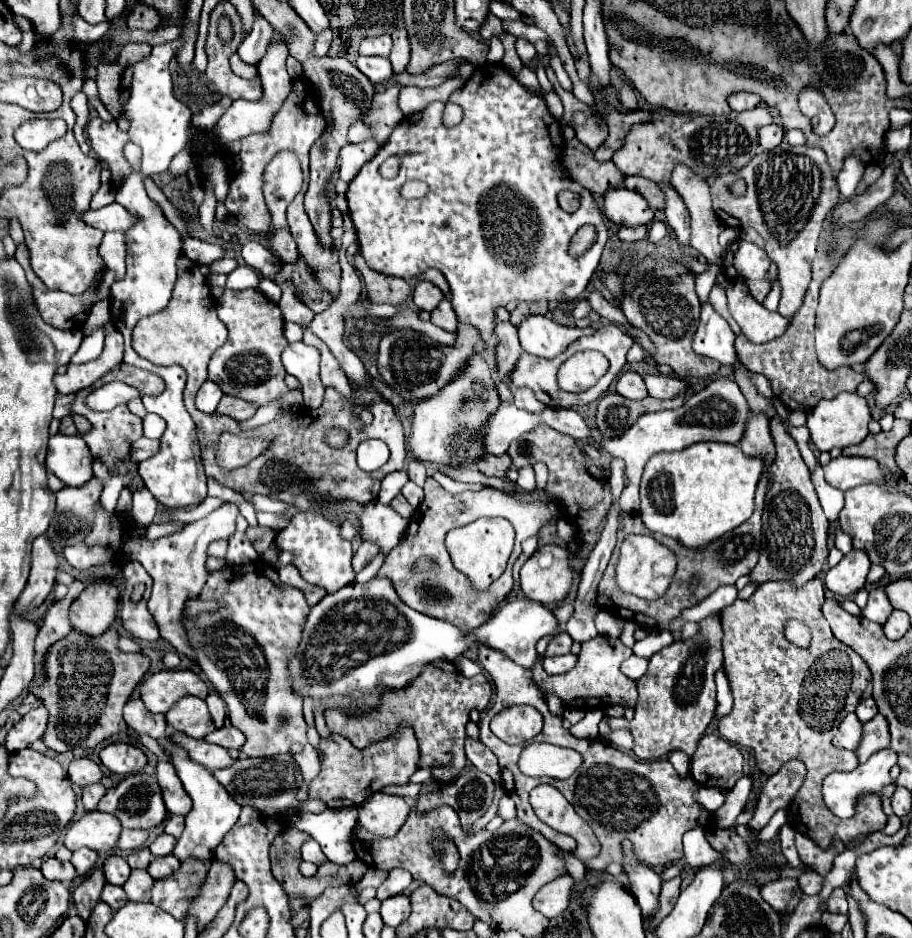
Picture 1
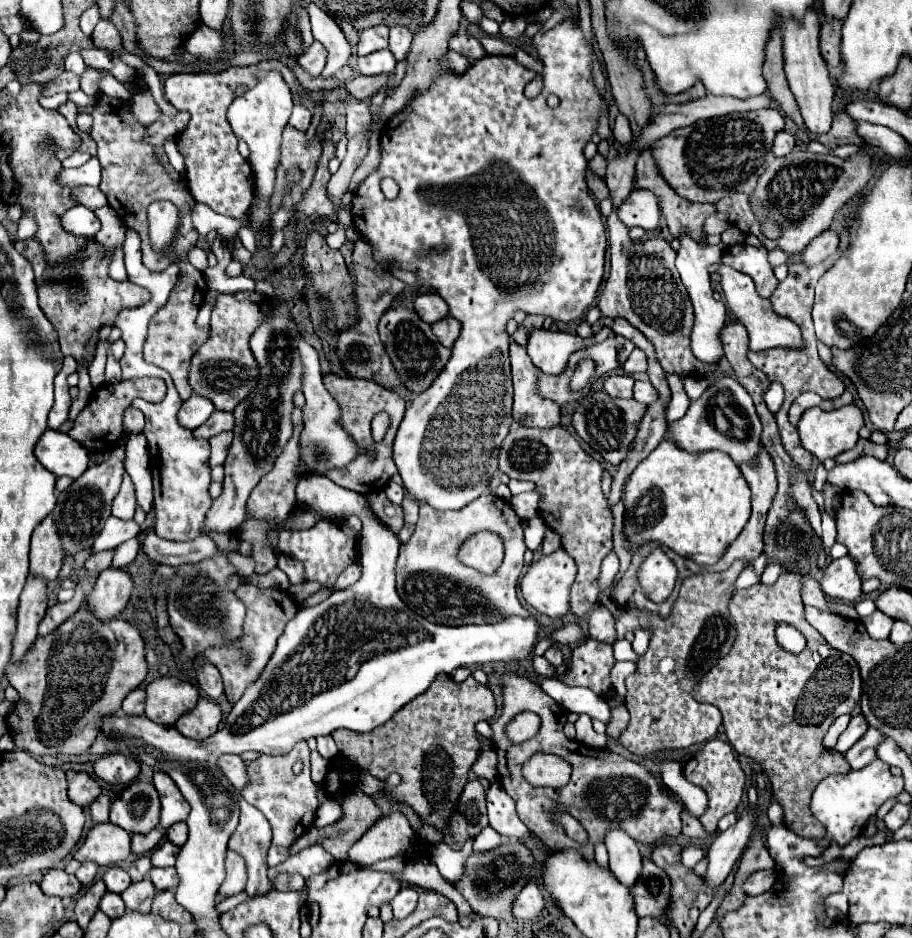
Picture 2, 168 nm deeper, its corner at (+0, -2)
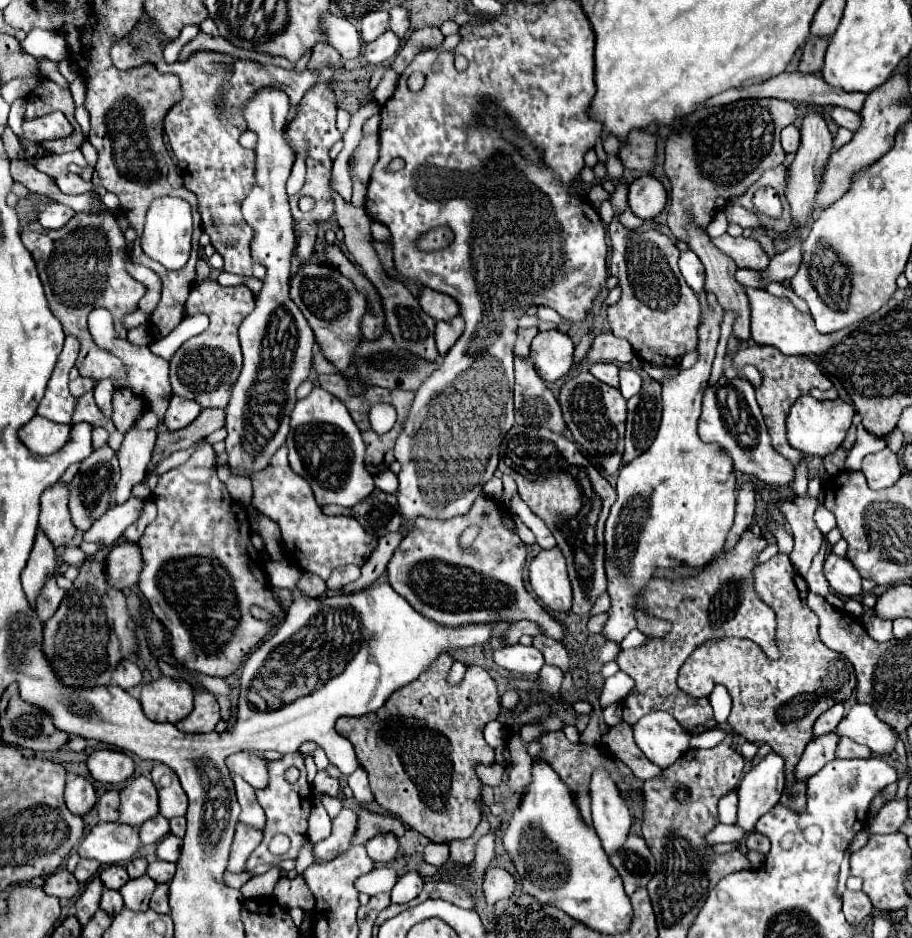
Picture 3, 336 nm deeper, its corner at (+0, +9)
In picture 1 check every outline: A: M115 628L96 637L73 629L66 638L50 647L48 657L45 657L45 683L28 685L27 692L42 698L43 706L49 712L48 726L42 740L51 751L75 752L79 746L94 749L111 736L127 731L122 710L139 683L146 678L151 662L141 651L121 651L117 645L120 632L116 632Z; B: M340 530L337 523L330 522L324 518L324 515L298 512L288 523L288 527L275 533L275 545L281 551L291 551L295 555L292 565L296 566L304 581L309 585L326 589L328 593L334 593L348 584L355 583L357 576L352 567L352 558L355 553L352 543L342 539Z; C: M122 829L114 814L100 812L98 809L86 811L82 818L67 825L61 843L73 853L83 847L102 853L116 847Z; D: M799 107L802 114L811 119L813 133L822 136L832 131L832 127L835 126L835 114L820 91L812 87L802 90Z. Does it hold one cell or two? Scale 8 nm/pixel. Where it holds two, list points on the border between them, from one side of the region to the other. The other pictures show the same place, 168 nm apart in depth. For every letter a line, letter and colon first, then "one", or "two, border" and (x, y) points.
A: one
B: one
C: one
D: one

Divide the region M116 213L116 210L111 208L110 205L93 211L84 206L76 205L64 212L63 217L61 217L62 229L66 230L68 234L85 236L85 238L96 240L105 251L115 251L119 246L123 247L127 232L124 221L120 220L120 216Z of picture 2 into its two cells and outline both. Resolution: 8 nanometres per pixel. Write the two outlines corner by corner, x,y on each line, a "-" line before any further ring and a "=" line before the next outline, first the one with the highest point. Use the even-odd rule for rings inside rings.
76,205
64,212
61,225
68,234
94,239
96,233
100,231
101,224
92,210
=
110,205
93,210
95,216
100,220
100,231
96,233
93,240
101,244
105,251
115,251
120,246
123,247
127,227
116,210

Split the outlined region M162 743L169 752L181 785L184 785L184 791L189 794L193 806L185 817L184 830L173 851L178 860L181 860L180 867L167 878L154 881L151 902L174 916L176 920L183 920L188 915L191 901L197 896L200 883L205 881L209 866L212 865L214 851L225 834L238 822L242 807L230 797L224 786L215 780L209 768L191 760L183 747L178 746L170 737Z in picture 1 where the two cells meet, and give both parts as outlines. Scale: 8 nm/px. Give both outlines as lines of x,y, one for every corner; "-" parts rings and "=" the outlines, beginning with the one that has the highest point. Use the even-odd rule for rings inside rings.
167,737
162,743
166,751
169,752
170,760
176,768
181,785
184,785
185,793
189,794
193,803
192,809
185,817
185,827
180,839
177,839
173,853
181,861
188,857
213,859
213,853
220,841
238,822
242,807
230,797
224,786
215,780
209,768
191,760
183,747
178,746
170,737
=
188,857
181,861
176,872
154,881
151,902
176,920
188,915
189,905
197,896
200,883
204,883
213,859

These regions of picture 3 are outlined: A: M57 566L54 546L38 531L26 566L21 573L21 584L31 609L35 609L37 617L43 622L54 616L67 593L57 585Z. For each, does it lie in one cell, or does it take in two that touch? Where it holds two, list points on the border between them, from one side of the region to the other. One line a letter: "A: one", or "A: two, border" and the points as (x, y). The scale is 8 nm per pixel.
A: two, border (54, 575), (45, 582), (35, 600), (35, 608)

